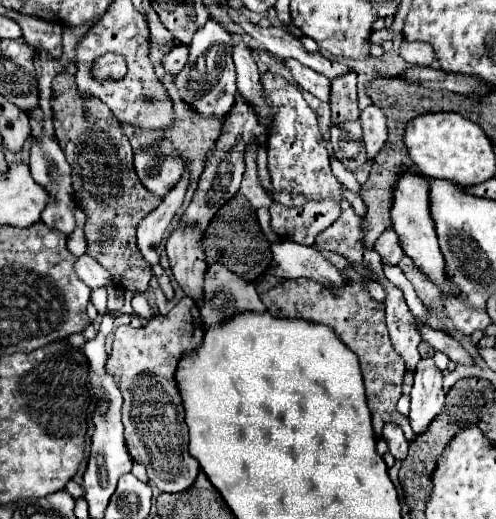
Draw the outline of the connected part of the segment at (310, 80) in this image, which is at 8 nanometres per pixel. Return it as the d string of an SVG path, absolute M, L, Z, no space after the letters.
M286 60L286 68L290 70L292 78L300 84L302 90L314 94L320 100L328 100L330 96L330 80L324 78L322 74L316 74L314 70L308 70L308 66L296 62L296 60Z

